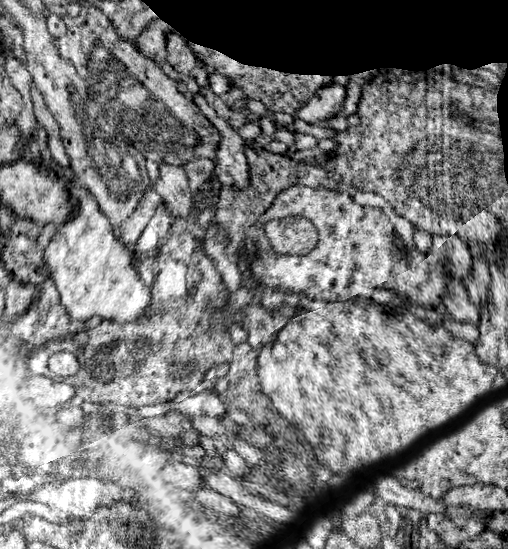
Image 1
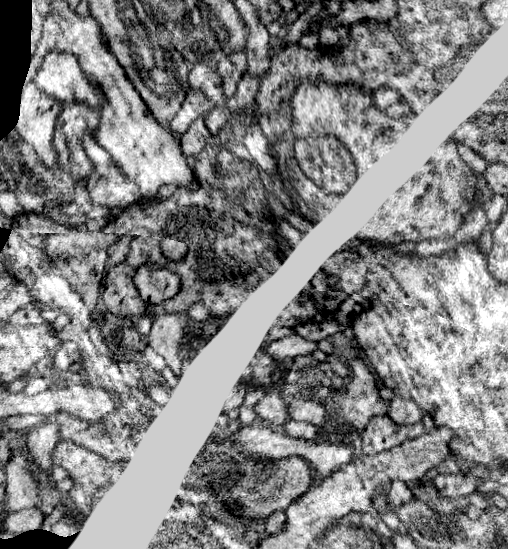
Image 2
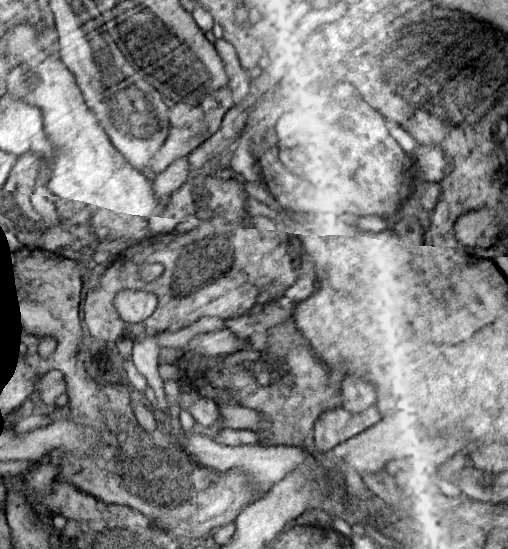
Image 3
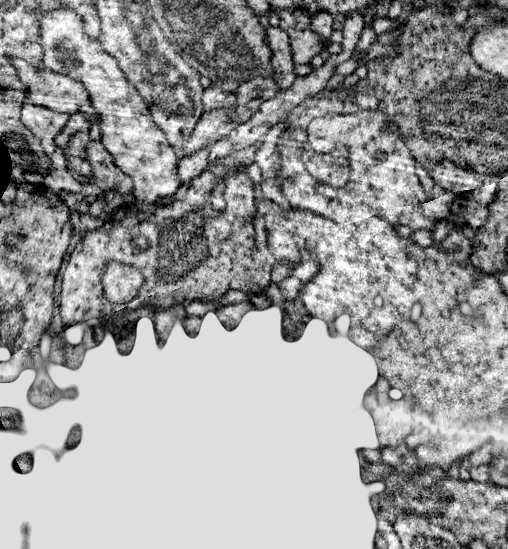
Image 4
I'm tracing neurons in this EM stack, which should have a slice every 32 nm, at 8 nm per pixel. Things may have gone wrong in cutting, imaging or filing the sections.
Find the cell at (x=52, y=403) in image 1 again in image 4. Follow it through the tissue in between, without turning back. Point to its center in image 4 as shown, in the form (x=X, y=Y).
(x=121, y=283)

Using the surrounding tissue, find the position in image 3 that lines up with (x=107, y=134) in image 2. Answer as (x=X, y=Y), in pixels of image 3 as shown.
(x=61, y=184)

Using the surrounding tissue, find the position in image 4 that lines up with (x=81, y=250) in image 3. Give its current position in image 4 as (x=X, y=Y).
(x=79, y=199)

